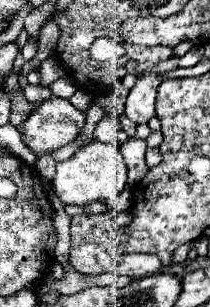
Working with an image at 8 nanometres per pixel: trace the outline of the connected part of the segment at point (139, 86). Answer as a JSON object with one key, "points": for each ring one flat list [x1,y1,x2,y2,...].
{"points":[[149,73,137,79,135,87,127,95,127,105,125,105,125,115,141,125,149,123,151,117,155,117,155,97,157,97,157,85,163,81,159,75]]}

